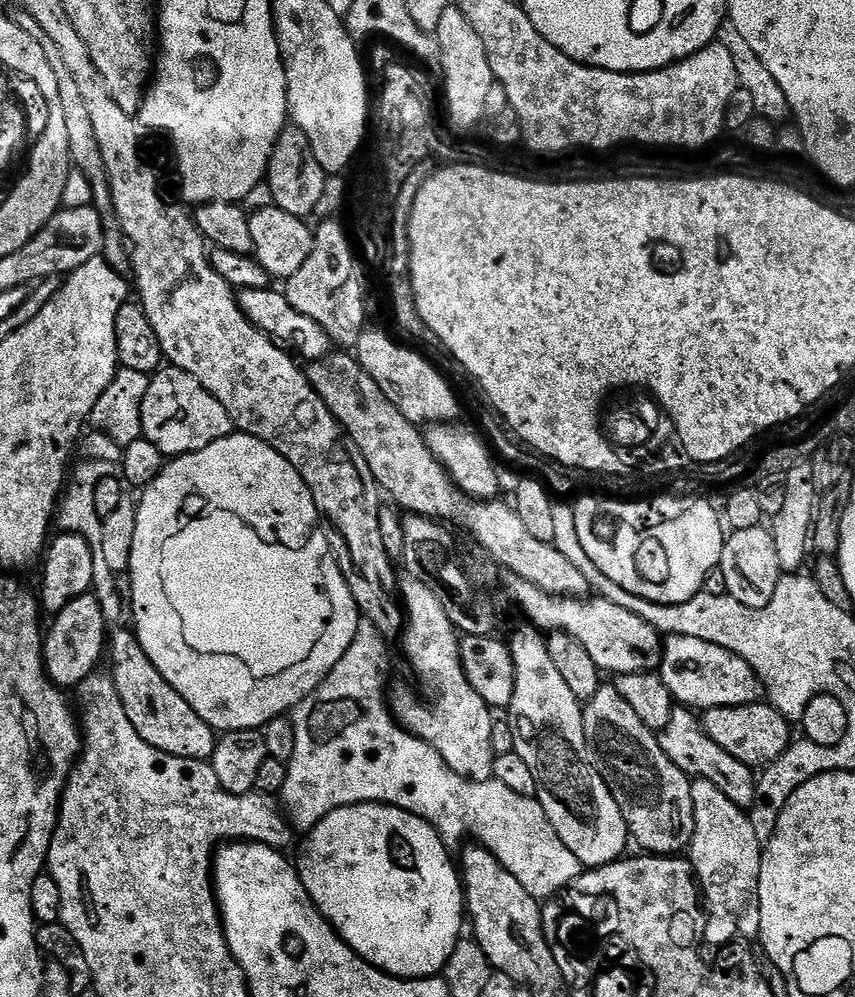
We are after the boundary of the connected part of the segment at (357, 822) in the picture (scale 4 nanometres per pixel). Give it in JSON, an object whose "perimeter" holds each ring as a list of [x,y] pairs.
{"perimeter":[[[351,804],[342,806],[326,818],[319,820],[316,825],[303,837],[304,845],[300,848],[300,860],[295,861],[296,871],[300,874],[302,886],[306,886],[306,894],[314,902],[314,906],[332,924],[333,930],[351,946],[368,964],[380,968],[388,976],[398,976],[401,980],[426,980],[436,978],[445,971],[448,959],[454,953],[455,946],[462,939],[460,927],[466,924],[466,893],[462,883],[461,873],[451,856],[449,845],[422,818],[410,814],[401,808],[389,804]]]}

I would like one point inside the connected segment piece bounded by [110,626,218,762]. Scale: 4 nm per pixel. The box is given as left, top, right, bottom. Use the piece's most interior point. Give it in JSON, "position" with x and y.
{"position":[162,717]}

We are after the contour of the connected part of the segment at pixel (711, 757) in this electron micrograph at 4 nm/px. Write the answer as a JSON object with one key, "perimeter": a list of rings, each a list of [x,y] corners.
{"perimeter":[[[683,706],[673,707],[670,714],[670,722],[666,722],[664,729],[658,734],[662,750],[666,750],[666,758],[678,766],[689,778],[714,782],[730,802],[745,810],[751,809],[756,797],[757,773],[748,765],[738,762],[734,754],[722,750],[710,734],[706,734],[701,717],[695,711]]]}

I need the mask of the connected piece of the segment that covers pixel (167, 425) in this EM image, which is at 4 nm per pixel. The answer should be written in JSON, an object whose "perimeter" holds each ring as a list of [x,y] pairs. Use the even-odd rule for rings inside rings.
{"perimeter":[[[171,366],[161,367],[151,377],[149,390],[142,402],[141,430],[143,439],[154,442],[166,458],[185,456],[198,450],[206,450],[210,442],[233,435],[234,425],[228,408],[194,374]]]}

